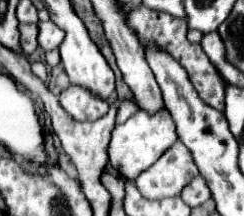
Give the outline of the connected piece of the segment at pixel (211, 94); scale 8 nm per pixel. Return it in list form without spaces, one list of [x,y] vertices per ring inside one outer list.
[[[169,36],[165,46],[173,52],[173,56],[181,64],[187,64],[189,80],[195,86],[201,100],[207,106],[211,106],[219,112],[225,112],[225,82],[217,74],[215,66],[209,62],[201,44],[193,44],[189,40],[185,44],[185,40],[181,36]]]

